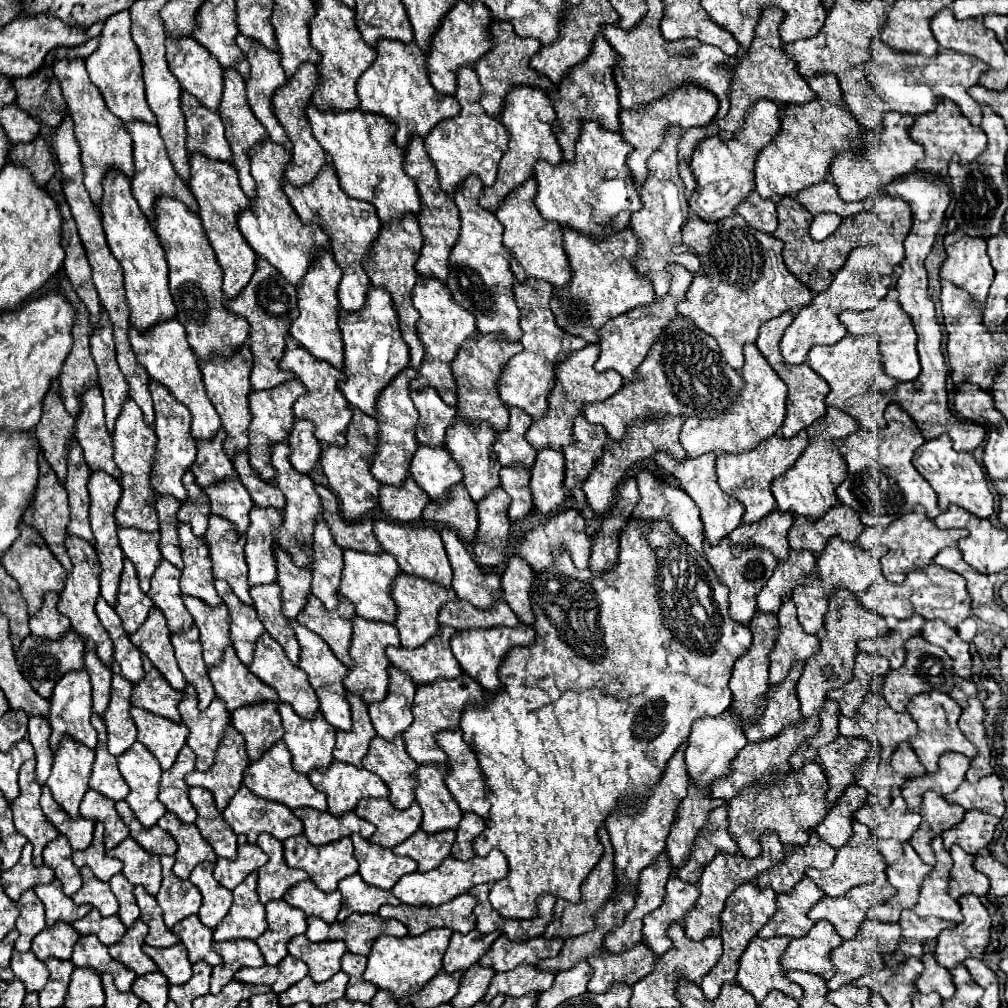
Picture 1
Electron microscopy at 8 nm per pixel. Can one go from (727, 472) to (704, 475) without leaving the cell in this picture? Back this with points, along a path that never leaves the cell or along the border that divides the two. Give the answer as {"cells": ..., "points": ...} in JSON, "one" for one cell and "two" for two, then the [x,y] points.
{"cells":"two","points":[[717,456],[715,472],[718,485],[724,493],[733,497],[733,500],[736,500],[743,506],[742,524]]}

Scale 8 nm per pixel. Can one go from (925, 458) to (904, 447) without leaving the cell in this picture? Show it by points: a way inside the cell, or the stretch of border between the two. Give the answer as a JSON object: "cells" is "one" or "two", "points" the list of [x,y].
{"cells":"two","points":[[925,440],[925,443],[915,452],[912,465],[938,494],[938,505],[941,512]]}

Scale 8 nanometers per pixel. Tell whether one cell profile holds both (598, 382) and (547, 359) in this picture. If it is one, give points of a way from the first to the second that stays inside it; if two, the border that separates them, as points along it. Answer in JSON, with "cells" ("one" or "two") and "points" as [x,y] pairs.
{"cells":"two","points":[[533,421],[543,420],[544,415],[547,413],[549,407],[548,399],[555,389],[558,365],[568,359],[569,354],[582,350],[589,344]]}

